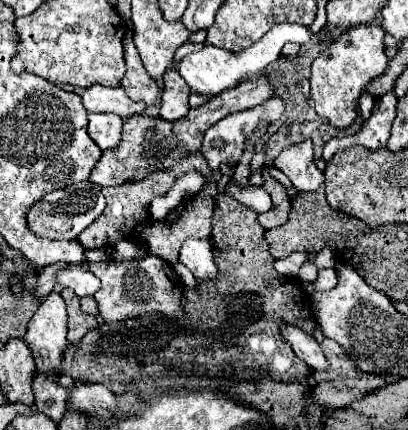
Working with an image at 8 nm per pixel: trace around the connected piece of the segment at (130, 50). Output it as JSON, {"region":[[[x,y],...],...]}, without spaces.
{"region":[[[128,29],[124,35],[124,53],[126,53],[126,73],[122,77],[122,87],[126,89],[128,97],[134,101],[144,101],[146,105],[154,105],[160,93],[160,85],[148,77],[148,71],[144,69],[138,49],[132,43],[132,31]]]}

